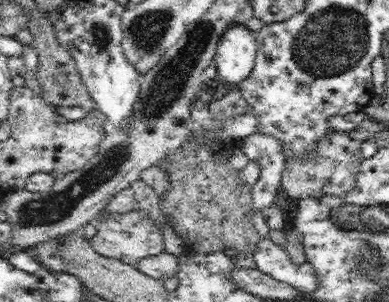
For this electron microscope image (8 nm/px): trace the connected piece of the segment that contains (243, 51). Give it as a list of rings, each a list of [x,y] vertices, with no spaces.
[[[230,25],[220,41],[214,63],[217,75],[230,87],[250,75],[257,55],[255,32],[246,25]]]

